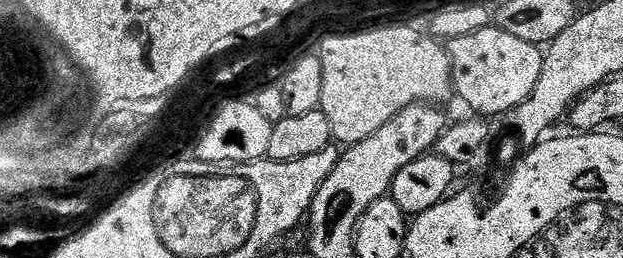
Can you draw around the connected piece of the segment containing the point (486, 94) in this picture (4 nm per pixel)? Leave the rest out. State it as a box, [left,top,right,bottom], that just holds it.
[450,25,544,117]

